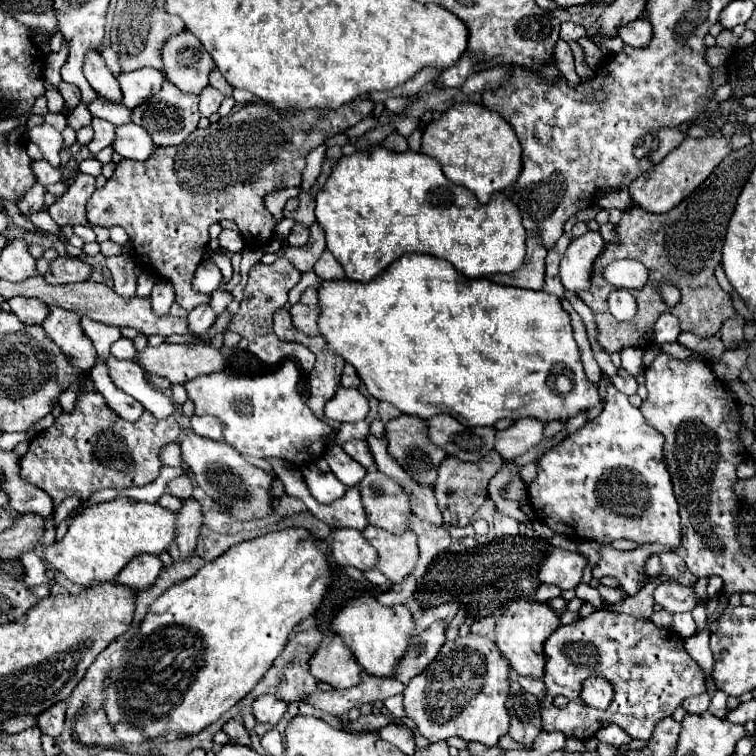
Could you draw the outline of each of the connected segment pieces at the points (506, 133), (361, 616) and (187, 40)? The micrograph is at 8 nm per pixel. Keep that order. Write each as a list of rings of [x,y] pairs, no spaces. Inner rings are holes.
[[[457,103],[449,111],[445,111],[439,119],[431,121],[423,131],[421,151],[427,153],[429,157],[439,159],[445,177],[473,191],[481,203],[487,203],[491,193],[513,185],[513,181],[517,181],[517,177],[521,175],[521,145],[517,141],[517,135],[513,133],[513,127],[497,111],[477,103]]]
[[[357,597],[351,599],[333,619],[335,631],[339,633],[341,625],[341,635],[345,637],[345,643],[357,657],[359,665],[373,677],[395,677],[397,665],[409,647],[409,641],[415,635],[415,621],[411,611],[405,605],[395,605],[395,607],[383,607],[375,599],[369,597]]]
[[[183,31],[183,33],[177,33],[177,35],[169,37],[169,41],[161,49],[161,57],[163,57],[165,79],[171,81],[173,85],[177,85],[183,93],[199,95],[201,89],[207,85],[209,71],[215,67],[211,55],[203,49],[201,41],[197,37],[193,37],[189,31]]]

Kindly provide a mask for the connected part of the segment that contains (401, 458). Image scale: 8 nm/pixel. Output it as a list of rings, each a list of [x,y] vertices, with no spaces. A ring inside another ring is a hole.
[[[399,415],[385,425],[385,439],[389,443],[391,457],[421,485],[433,485],[437,479],[437,467],[445,459],[445,451],[433,445],[427,437],[427,421],[417,415]]]

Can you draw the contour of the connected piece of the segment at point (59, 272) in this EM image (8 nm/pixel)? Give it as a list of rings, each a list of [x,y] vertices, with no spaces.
[[[57,257],[51,261],[51,269],[43,275],[47,283],[77,283],[87,281],[91,277],[93,267],[77,257]]]

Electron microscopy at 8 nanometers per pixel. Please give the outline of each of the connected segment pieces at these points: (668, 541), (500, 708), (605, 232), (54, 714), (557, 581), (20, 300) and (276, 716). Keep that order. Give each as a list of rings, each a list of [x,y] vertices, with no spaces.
[[[611,383],[607,389],[603,411],[541,457],[541,461],[537,463],[537,477],[529,485],[527,493],[537,517],[555,533],[577,535],[581,539],[591,539],[597,543],[627,539],[639,545],[661,543],[667,547],[679,547],[681,519],[673,495],[671,477],[663,463],[663,437],[645,421],[641,411],[633,407],[629,399]]]
[[[469,633],[465,637],[457,637],[455,641],[447,641],[431,665],[417,677],[409,681],[405,687],[405,713],[415,721],[419,733],[429,741],[445,741],[449,737],[461,737],[465,741],[479,741],[485,745],[497,745],[499,737],[507,735],[509,715],[507,715],[507,697],[509,697],[509,679],[511,667],[507,659],[497,651],[497,645],[483,637]]]
[[[611,223],[601,225],[601,227],[599,227],[599,233],[601,233],[601,237],[603,237],[603,241],[605,241],[607,245],[619,241],[619,235],[617,235],[617,231],[615,231],[615,225],[611,225]]]
[[[63,701],[61,705],[53,705],[53,709],[47,709],[45,713],[41,713],[37,717],[39,729],[43,733],[51,735],[53,739],[57,739],[63,733],[63,727],[65,727],[65,709],[67,709],[67,703]]]
[[[551,549],[537,577],[541,583],[553,583],[561,589],[575,589],[581,583],[587,565],[589,561],[581,553]]]
[[[11,297],[9,307],[13,315],[19,317],[25,325],[41,325],[43,319],[47,317],[47,305],[39,299],[29,299],[29,297]]]
[[[259,695],[253,701],[251,709],[253,709],[253,715],[255,715],[255,719],[259,723],[271,723],[271,725],[275,725],[283,717],[283,713],[287,709],[287,703],[275,699],[273,695]]]

